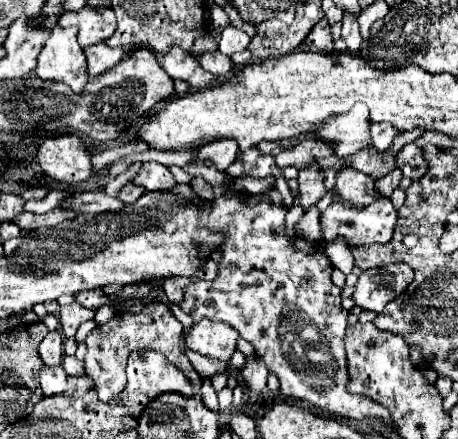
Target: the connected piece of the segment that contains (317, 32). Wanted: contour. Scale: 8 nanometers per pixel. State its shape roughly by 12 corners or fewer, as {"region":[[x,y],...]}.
{"region":[[322,18],[308,34],[314,50],[332,52],[330,24]]}

